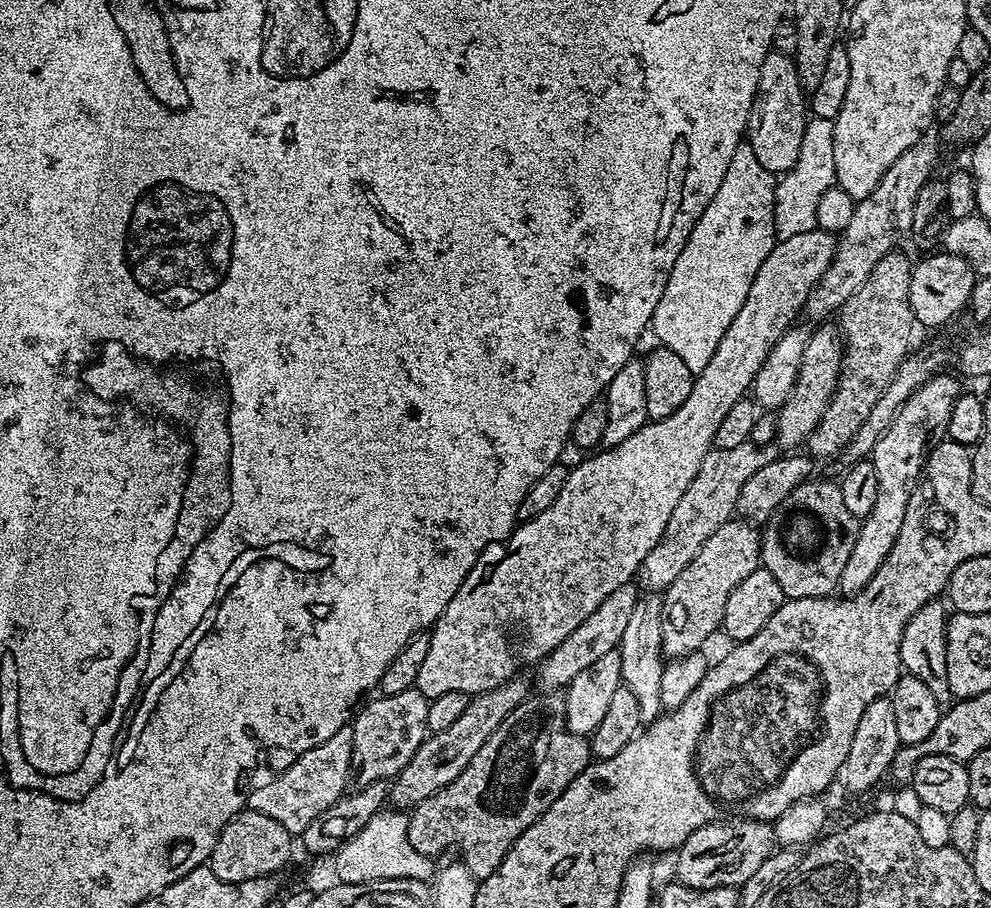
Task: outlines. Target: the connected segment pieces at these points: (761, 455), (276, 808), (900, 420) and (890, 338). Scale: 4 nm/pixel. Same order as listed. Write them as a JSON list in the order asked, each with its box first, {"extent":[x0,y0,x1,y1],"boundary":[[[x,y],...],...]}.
[{"extent":[638,442,778,593],"boundary":[[[751,442],[742,446],[734,446],[734,450],[722,450],[713,447],[711,452],[702,458],[702,466],[698,466],[698,474],[694,474],[694,482],[682,494],[678,506],[674,506],[674,514],[670,514],[670,522],[666,522],[666,530],[662,530],[662,538],[646,554],[643,564],[640,566],[638,580],[645,589],[653,593],[663,593],[686,570],[690,562],[694,562],[694,554],[702,550],[702,542],[718,530],[727,520],[733,519],[738,502],[738,494],[746,481],[751,478],[766,462],[776,459],[778,452],[775,447],[757,446]]]},{"extent":[247,726,354,833],"boundary":[[[346,726],[338,730],[338,734],[326,738],[326,742],[299,753],[293,759],[296,761],[285,772],[278,773],[273,780],[268,780],[265,784],[257,783],[248,795],[247,807],[258,814],[266,814],[266,818],[274,818],[278,826],[290,833],[304,832],[306,826],[314,822],[314,818],[330,810],[330,806],[334,806],[334,802],[345,795],[352,774],[350,758],[353,750],[354,734],[351,727]]]},{"extent":[839,375,962,597],"boundary":[[[944,375],[929,376],[925,384],[918,386],[918,390],[906,398],[894,422],[890,422],[886,434],[878,438],[878,446],[874,446],[870,459],[878,473],[878,498],[874,501],[874,510],[860,520],[860,533],[854,542],[854,550],[850,550],[850,559],[842,569],[839,591],[845,597],[862,590],[870,578],[878,574],[878,566],[882,566],[886,554],[890,554],[894,538],[898,538],[898,530],[902,530],[906,506],[910,506],[912,491],[920,480],[916,468],[924,468],[920,448],[924,448],[924,440],[928,440],[940,424],[948,424],[950,410],[954,410],[954,402],[962,394],[959,382],[952,376]]]},{"extent":[807,250,916,461],"boundary":[[[893,250],[874,266],[870,278],[840,307],[839,331],[844,342],[844,361],[840,364],[840,385],[832,393],[826,414],[808,435],[807,451],[817,461],[839,457],[845,446],[858,434],[858,426],[870,418],[874,402],[882,398],[886,386],[894,378],[898,366],[908,357],[912,344],[912,328],[916,324],[910,310],[910,278],[913,261],[901,250]]]}]

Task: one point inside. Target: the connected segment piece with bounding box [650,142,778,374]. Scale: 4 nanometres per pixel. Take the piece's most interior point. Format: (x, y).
(714, 273)

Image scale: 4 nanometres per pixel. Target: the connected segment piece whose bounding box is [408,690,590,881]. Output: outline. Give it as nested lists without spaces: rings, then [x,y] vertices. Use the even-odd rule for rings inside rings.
[[[556,690],[549,691],[544,695],[548,696],[540,696],[537,700],[529,698],[517,706],[502,722],[502,726],[498,726],[498,730],[494,730],[494,734],[490,734],[490,738],[482,746],[482,750],[478,750],[478,754],[474,754],[474,758],[470,758],[470,766],[466,766],[466,770],[462,770],[462,774],[458,774],[458,778],[454,778],[454,782],[450,782],[450,786],[438,790],[430,798],[422,801],[417,808],[411,809],[408,817],[409,838],[411,845],[418,850],[418,854],[436,858],[439,857],[439,852],[444,852],[447,848],[460,848],[459,859],[471,870],[476,879],[482,881],[490,878],[490,874],[494,874],[494,870],[498,870],[498,866],[502,866],[502,858],[506,858],[506,854],[512,849],[520,835],[559,798],[560,792],[566,790],[566,786],[570,786],[570,782],[574,782],[574,778],[578,778],[578,774],[582,774],[582,770],[588,767],[590,763],[589,741],[569,730],[568,723],[564,720],[564,696]]]

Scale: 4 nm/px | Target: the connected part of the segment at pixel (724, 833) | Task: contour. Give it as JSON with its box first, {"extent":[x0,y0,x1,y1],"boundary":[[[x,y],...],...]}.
{"extent":[676,818,774,888],"boundary":[[[721,818],[690,834],[678,850],[676,880],[691,888],[742,886],[774,850],[773,825],[767,820]]]}

